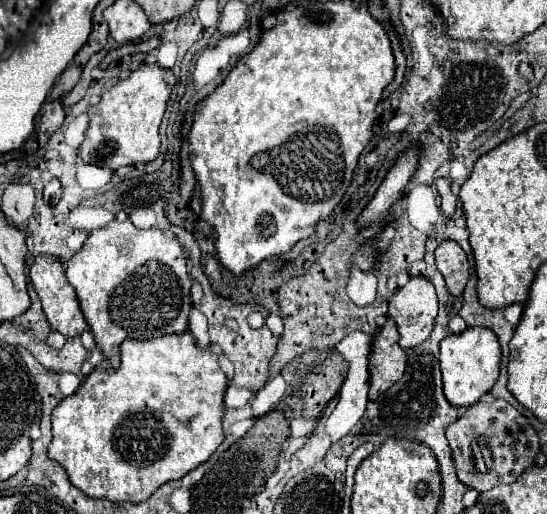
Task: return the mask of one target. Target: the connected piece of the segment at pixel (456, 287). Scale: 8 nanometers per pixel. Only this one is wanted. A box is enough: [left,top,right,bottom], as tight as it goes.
[435,240,469,296]

